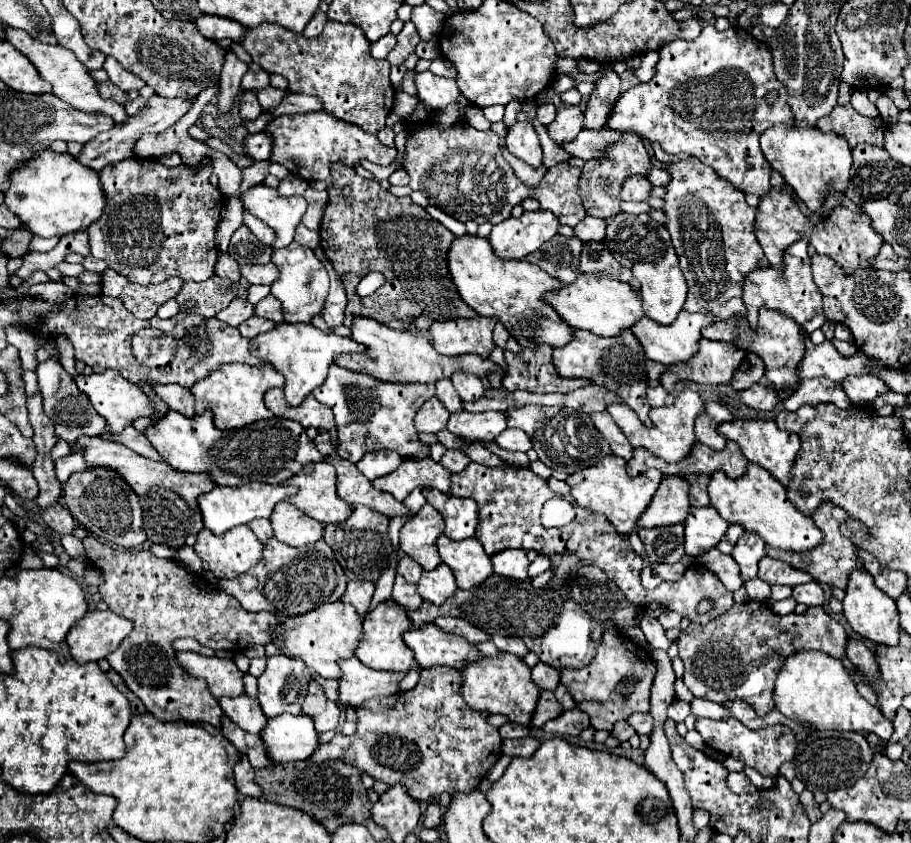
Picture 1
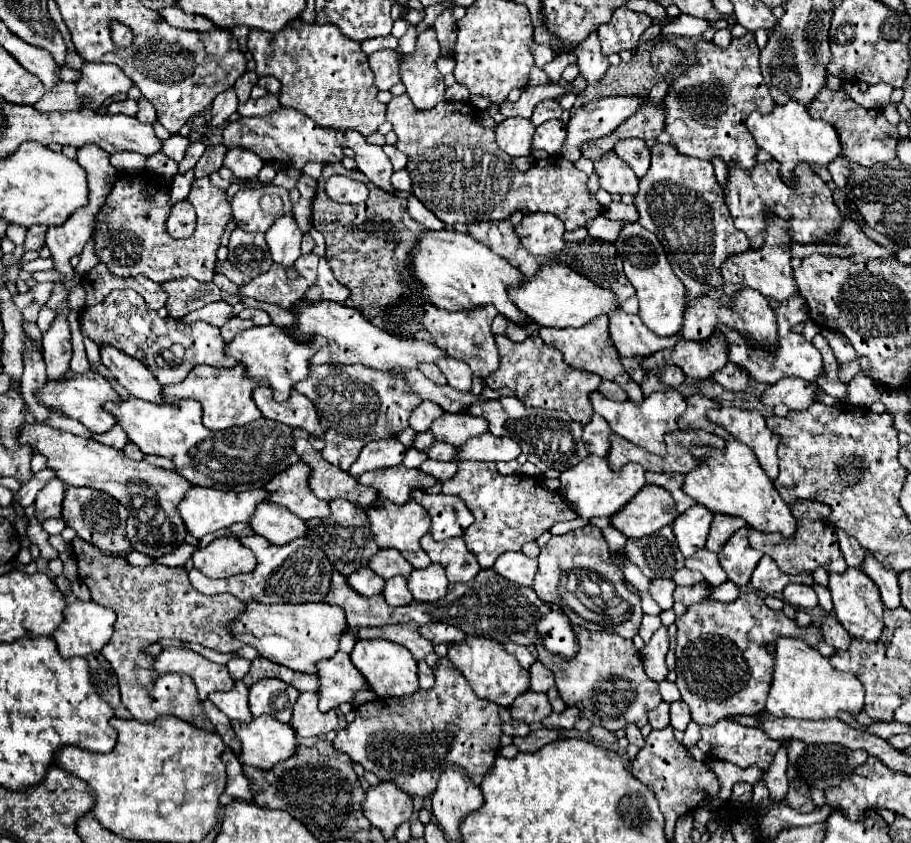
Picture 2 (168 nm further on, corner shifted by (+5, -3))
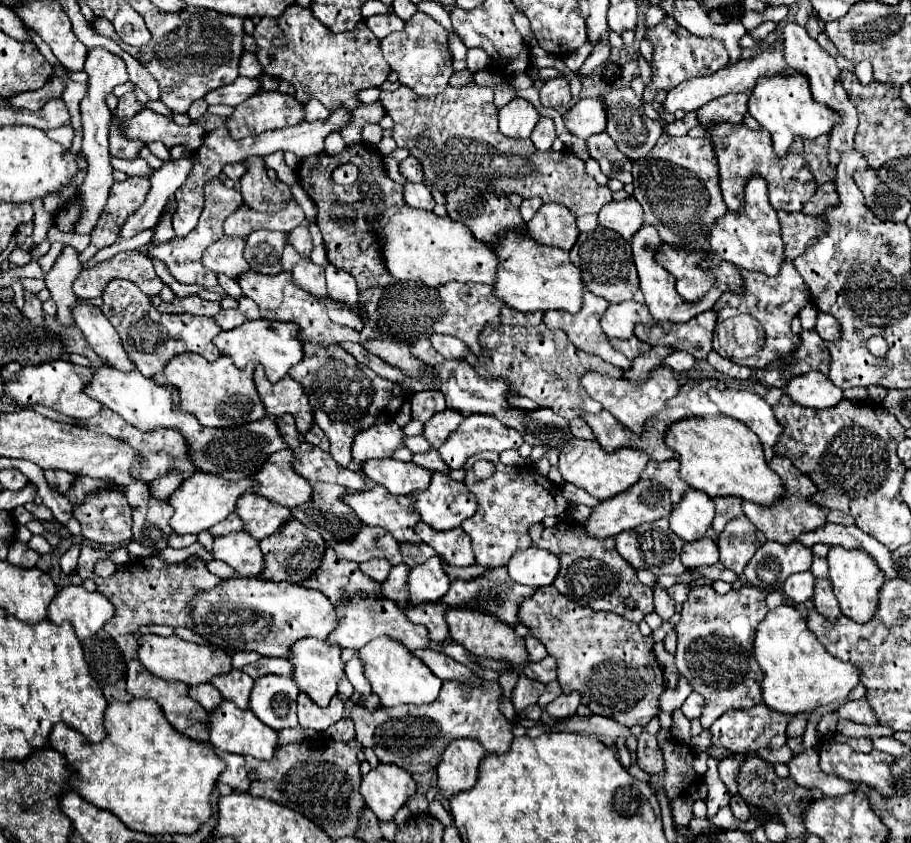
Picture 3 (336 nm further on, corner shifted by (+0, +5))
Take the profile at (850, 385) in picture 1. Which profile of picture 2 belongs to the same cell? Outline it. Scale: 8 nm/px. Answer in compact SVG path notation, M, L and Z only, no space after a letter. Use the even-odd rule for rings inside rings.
M820 333L812 339L812 345L822 353L822 361L824 361L822 375L818 375L814 383L818 383L818 387L820 387L824 393L828 393L828 395L832 395L832 397L836 397L836 399L842 399L842 397L846 395L846 385L842 385L840 379L838 379L838 373L836 373L838 365L836 365L836 357L834 357L832 349L828 347L826 339L824 339Z

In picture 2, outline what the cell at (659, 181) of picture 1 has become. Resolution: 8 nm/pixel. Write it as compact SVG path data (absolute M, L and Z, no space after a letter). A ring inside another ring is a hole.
M624 139L624 141L618 141L614 145L614 153L634 169L638 179L642 175L646 175L646 171L650 167L650 149L646 147L644 139Z

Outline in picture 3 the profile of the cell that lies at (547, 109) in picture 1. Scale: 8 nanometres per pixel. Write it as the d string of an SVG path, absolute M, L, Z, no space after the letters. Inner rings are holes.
M557 77L547 81L541 91L541 105L543 107L563 107L571 101L571 91L569 91L569 83L565 77Z

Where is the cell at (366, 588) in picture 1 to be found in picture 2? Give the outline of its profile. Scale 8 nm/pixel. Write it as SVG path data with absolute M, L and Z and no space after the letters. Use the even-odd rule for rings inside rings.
M362 567L362 569L356 569L354 575L350 575L350 585L360 593L360 595L366 595L366 597L372 597L372 595L378 595L384 591L384 579L378 577L374 571L370 571L368 567Z

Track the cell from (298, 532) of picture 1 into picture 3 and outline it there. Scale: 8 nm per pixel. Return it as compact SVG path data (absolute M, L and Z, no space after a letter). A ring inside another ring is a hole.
M253 493L239 497L235 513L243 519L245 531L257 541L265 539L267 535L275 535L275 531L279 531L279 527L293 517L289 507L279 507L277 503L269 503L269 499Z

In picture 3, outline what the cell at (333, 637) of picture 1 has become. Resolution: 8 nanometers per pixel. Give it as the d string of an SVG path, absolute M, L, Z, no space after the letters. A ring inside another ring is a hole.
M257 577L227 579L215 589L199 593L191 601L191 607L197 623L195 633L229 653L243 649L267 657L289 657L295 641L305 637L325 641L335 623L339 623L333 603L323 593L291 583L261 581Z

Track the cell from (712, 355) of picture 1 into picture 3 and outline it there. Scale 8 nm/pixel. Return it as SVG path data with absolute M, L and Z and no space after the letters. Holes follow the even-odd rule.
M705 311L687 323L657 323L655 327L637 325L635 337L651 347L665 345L675 351L687 351L697 361L707 359L713 349L713 331L717 325L717 313Z

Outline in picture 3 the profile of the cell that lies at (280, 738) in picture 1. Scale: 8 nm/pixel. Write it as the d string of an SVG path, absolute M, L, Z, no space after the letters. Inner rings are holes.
M223 701L215 713L211 713L209 717L209 741L213 747L221 749L221 751L229 751L229 753L237 753L237 755L251 755L263 761L269 761L275 755L275 749L279 747L277 743L277 731L267 727L265 723L259 723L259 717L249 711L249 709L239 709L229 701Z

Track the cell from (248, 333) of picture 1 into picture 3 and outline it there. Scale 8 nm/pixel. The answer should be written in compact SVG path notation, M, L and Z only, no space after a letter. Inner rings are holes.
M223 309L223 311L219 311L215 315L215 319L217 319L217 323L221 325L223 331L231 331L231 329L235 329L235 327L245 323L245 317L241 315L239 309Z

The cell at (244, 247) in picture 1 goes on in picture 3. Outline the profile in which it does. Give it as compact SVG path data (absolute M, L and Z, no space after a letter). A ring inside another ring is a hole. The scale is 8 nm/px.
M253 231L247 237L243 257L251 265L251 271L263 275L279 275L281 269L281 251L285 245L285 235L277 231Z

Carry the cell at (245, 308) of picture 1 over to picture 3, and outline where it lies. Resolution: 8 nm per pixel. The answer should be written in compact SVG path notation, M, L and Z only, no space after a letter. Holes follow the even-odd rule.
M159 297L151 299L159 311L167 313L191 313L191 315L211 315L215 317L221 311L219 303L209 303L201 297L185 297L185 299L173 299L171 303L163 303Z

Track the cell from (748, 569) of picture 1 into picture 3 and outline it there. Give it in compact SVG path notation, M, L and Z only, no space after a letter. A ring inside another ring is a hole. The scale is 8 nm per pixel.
M747 517L731 519L717 539L719 553L721 553L719 561L727 569L741 575L743 569L747 567L747 563L751 561L751 557L755 555L755 551L765 541L767 541L765 535L761 531L757 531L757 527L753 523L749 523Z

